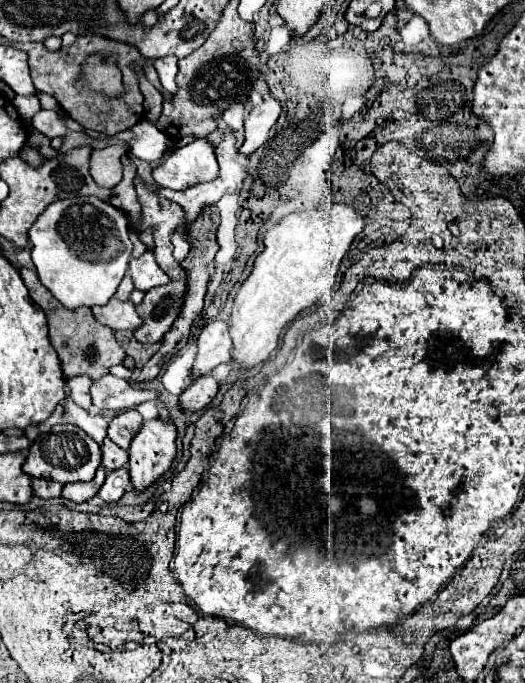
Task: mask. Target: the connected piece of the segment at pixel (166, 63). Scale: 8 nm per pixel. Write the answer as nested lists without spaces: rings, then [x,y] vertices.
[[[165,56],[165,58],[159,58],[153,62],[157,74],[159,74],[159,80],[163,84],[165,90],[173,92],[177,90],[177,84],[175,84],[175,74],[177,74],[177,58],[175,56]]]

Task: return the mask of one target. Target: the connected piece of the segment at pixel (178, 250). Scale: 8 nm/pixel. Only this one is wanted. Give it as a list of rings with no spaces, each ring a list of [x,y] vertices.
[[[175,230],[175,234],[173,234],[173,244],[175,244],[175,258],[185,260],[185,256],[189,254],[189,244],[185,242],[185,238],[181,238],[179,230]]]

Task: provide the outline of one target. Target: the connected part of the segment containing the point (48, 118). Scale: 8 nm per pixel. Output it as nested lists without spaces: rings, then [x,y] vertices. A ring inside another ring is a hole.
[[[41,110],[33,116],[33,126],[45,134],[47,138],[65,136],[69,132],[67,128],[67,114],[63,110]]]

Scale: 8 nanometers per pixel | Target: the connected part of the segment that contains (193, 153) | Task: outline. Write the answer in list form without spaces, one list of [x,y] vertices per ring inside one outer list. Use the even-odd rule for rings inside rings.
[[[199,138],[193,144],[181,146],[167,154],[163,162],[153,170],[153,180],[161,188],[185,190],[189,186],[211,182],[219,174],[219,162],[215,158],[213,146]]]

